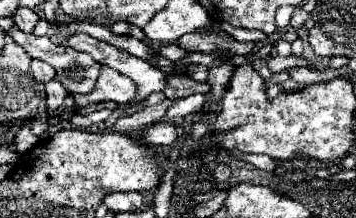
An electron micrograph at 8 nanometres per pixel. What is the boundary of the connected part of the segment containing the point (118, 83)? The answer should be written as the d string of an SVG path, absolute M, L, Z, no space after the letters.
M111 67L99 69L99 79L93 87L91 93L87 95L73 95L73 101L77 107L87 107L89 103L99 103L99 101L113 101L117 105L123 105L123 101L135 101L137 89L127 75L121 75L119 71Z

